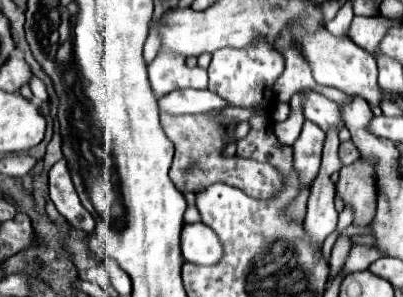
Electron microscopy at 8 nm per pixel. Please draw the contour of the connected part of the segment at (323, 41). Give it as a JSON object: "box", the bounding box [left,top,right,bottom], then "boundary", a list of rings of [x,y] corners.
{"box":[275,22,387,106],"boundary":[[[293,22],[291,28],[285,30],[281,34],[281,38],[275,42],[275,46],[277,48],[287,48],[291,44],[299,46],[303,50],[303,54],[307,56],[307,60],[309,60],[309,64],[313,68],[313,78],[315,78],[317,84],[333,86],[333,88],[339,88],[339,90],[343,90],[347,94],[361,96],[371,106],[379,106],[383,100],[387,100],[387,94],[377,84],[375,56],[369,54],[367,50],[359,48],[351,40],[339,40],[339,38],[331,36],[325,28],[321,28],[317,34],[307,34],[297,22]]]}

